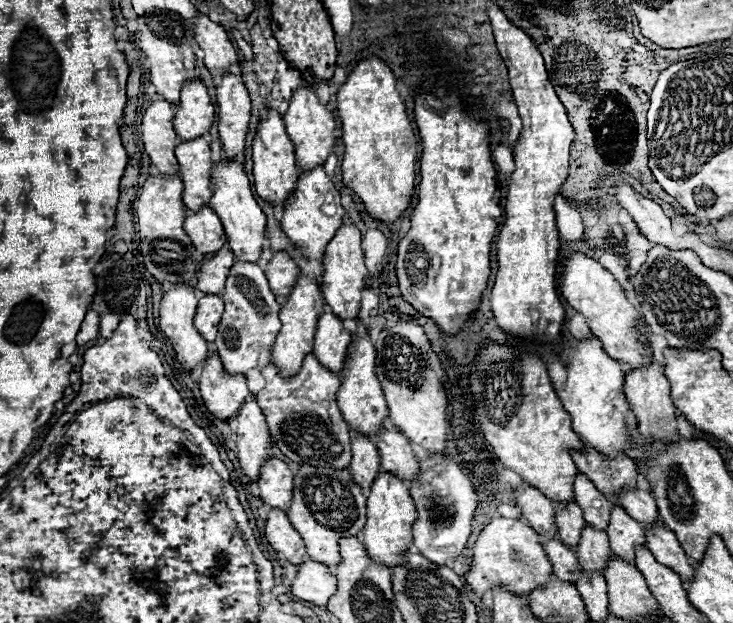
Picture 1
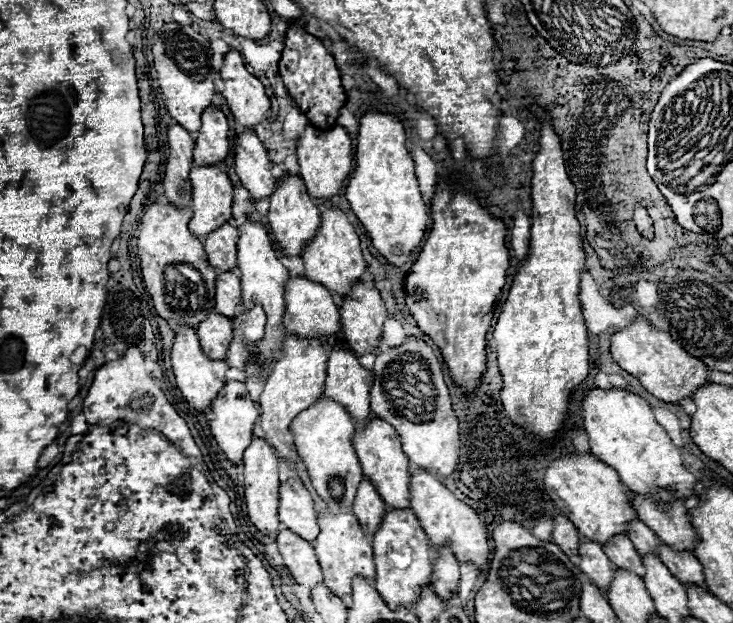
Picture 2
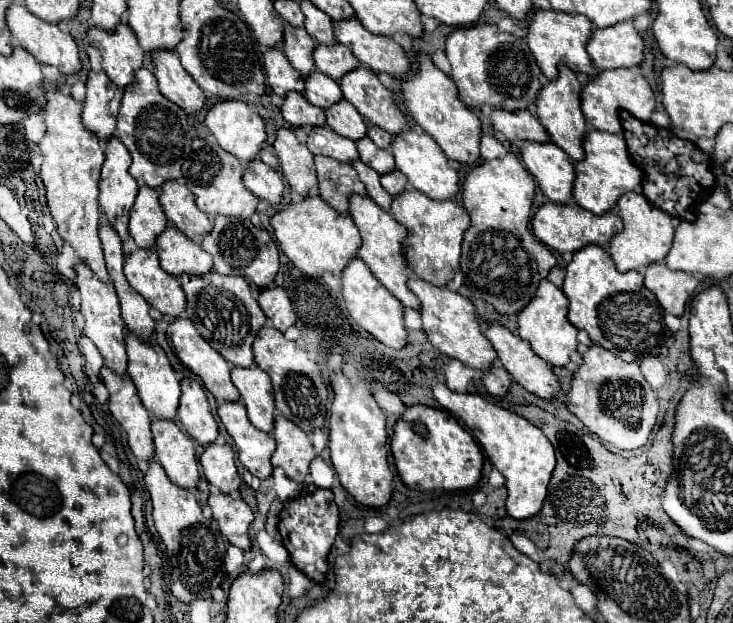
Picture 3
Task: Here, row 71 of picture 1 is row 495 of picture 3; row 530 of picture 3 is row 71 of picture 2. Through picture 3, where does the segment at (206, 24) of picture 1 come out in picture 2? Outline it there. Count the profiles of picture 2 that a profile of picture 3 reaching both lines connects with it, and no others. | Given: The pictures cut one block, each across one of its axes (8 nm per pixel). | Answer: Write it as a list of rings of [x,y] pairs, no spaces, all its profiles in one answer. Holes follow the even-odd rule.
[[[230,50],[224,56],[220,78],[224,80],[222,94],[230,106],[232,116],[242,128],[254,130],[258,124],[264,124],[268,120],[270,100],[264,92],[262,82],[246,70],[240,52]]]

